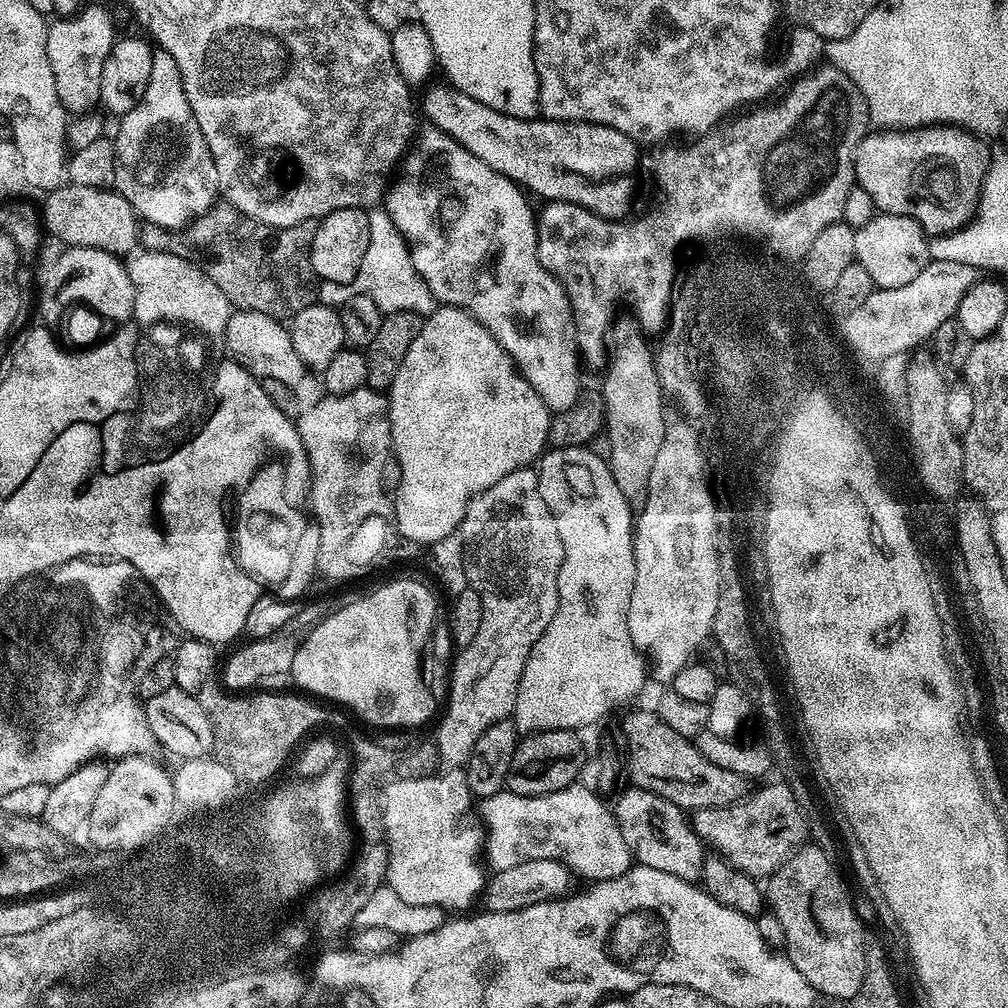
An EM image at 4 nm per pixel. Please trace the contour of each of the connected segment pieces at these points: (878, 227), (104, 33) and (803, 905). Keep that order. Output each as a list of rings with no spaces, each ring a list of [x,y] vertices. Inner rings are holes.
[[[878,214],[866,226],[856,229],[854,238],[855,263],[866,266],[877,289],[905,286],[911,282],[930,261],[928,254],[929,233],[909,216]]]
[[[85,6],[71,18],[56,18],[48,24],[46,54],[54,70],[54,86],[65,112],[88,114],[100,104],[102,66],[114,43],[112,16],[104,8]]]
[[[808,842],[795,851],[795,859],[787,867],[778,869],[775,874],[766,880],[766,904],[771,915],[782,922],[782,930],[786,930],[784,948],[788,960],[806,982],[821,997],[829,996],[832,1000],[845,1002],[852,992],[859,987],[860,976],[866,978],[865,962],[861,948],[860,926],[849,912],[848,898],[844,894],[840,880],[833,871],[831,858],[827,857],[815,843]]]

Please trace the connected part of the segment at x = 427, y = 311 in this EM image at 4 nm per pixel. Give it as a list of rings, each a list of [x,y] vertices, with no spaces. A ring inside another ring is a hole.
[[[376,206],[368,212],[370,222],[370,242],[366,246],[366,254],[362,254],[362,266],[350,285],[353,293],[368,295],[376,306],[384,313],[413,312],[427,318],[436,311],[438,301],[426,282],[414,270],[412,254],[404,236],[394,226],[390,214],[383,207]]]

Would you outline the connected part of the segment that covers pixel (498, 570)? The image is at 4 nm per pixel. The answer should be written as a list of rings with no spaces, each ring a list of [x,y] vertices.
[[[529,466],[519,468],[506,478],[498,478],[494,486],[482,490],[468,503],[464,521],[460,523],[458,536],[464,543],[464,570],[468,587],[480,593],[482,602],[482,626],[470,642],[470,646],[459,649],[451,662],[451,675],[448,682],[448,709],[439,717],[434,741],[440,755],[441,765],[452,770],[463,769],[474,750],[474,742],[494,722],[507,720],[515,713],[518,686],[526,658],[538,638],[550,626],[550,618],[558,610],[558,570],[562,566],[564,547],[558,538],[558,526],[550,514],[550,506],[542,502],[538,490],[537,469]]]

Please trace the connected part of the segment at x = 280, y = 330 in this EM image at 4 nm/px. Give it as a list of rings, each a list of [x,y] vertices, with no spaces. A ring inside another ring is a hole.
[[[249,308],[233,311],[222,337],[222,344],[229,348],[236,363],[241,364],[253,376],[264,380],[278,378],[279,381],[299,385],[299,380],[306,375],[302,358],[294,351],[294,342],[290,342],[288,328],[281,321],[255,312]]]

